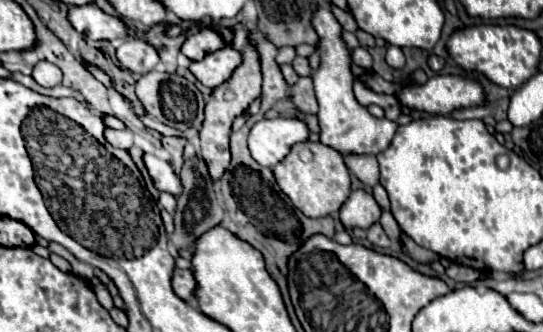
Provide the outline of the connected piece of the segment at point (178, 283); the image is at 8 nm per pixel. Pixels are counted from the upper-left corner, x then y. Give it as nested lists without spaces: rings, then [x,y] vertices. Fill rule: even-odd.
[[[176,268],[174,270],[174,276],[172,276],[172,288],[174,292],[186,300],[186,302],[192,302],[196,298],[196,278],[194,278],[194,272],[192,270],[180,270]]]

